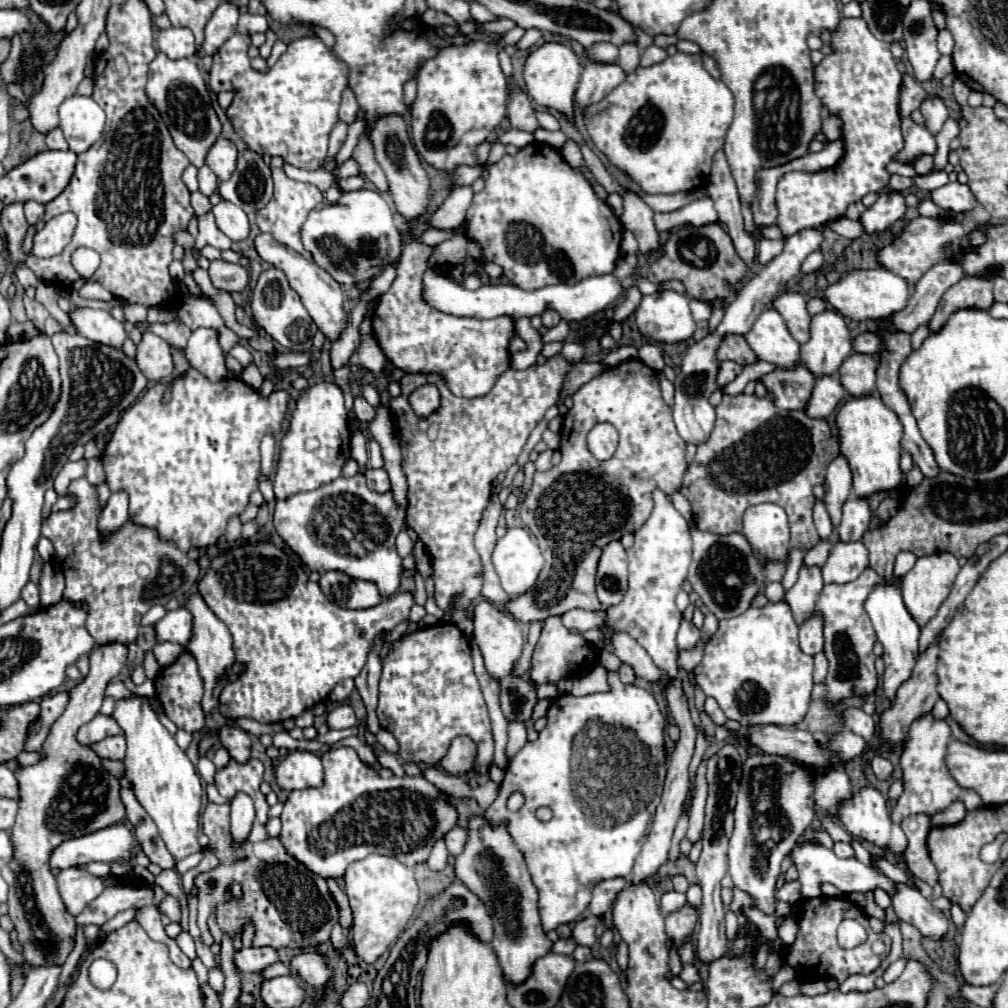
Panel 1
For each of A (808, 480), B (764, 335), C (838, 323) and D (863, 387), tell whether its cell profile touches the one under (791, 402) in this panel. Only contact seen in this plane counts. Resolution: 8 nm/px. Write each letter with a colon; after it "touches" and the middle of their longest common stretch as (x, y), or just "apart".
A: touches (783, 408)
B: touches (789, 369)
C: touches (810, 371)
D: apart

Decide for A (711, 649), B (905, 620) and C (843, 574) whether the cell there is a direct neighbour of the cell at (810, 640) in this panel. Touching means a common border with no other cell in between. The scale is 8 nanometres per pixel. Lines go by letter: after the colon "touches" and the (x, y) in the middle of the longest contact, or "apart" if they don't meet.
A: touches (799, 646)
B: apart
C: apart

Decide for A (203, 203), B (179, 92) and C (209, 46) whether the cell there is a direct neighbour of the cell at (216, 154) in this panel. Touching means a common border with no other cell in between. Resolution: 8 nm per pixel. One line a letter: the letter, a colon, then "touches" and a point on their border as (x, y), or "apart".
A: apart
B: touches (209, 149)
C: apart

